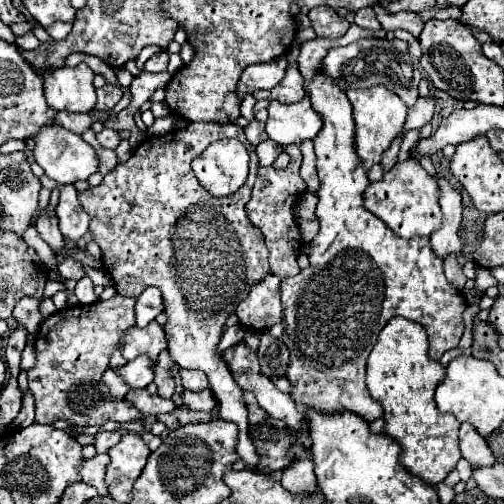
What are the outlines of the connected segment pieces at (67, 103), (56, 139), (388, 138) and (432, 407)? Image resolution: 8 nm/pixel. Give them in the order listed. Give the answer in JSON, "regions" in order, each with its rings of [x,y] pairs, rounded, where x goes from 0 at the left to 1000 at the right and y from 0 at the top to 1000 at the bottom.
{"regions":[[[[159,125],[151,133],[103,137],[95,145],[83,145],[83,153],[91,200],[99,212],[139,224],[171,224],[187,216],[187,145],[171,125]]],[[[95,248],[87,260],[79,260],[67,276],[67,315],[71,323],[87,335],[87,343],[115,359],[115,363],[151,363],[151,359],[171,359],[183,343],[194,339],[194,312],[190,300],[151,264],[115,252],[115,248]]],[[[754,169],[734,173],[734,177],[714,177],[714,181],[690,181],[687,188],[690,188],[690,196],[702,212],[702,244],[706,244],[702,292],[706,292],[706,308],[714,315],[714,323],[722,327],[722,335],[734,335],[742,323],[754,323],[758,304],[786,276],[790,260],[802,248],[810,212],[794,200],[794,192],[786,192],[786,185],[778,185],[778,181],[770,181]]],[[[782,629],[750,665],[726,716],[726,768],[762,812],[758,859],[786,871],[798,887],[794,923],[849,962],[869,962],[913,911],[909,847],[897,823],[877,823],[861,800],[861,776],[881,756],[885,732],[845,704],[849,669],[837,645]]]]}

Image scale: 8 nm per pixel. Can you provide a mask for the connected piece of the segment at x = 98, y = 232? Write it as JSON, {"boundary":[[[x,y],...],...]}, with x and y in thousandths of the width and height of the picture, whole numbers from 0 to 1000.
{"boundary":[[[377,244],[361,260],[353,256],[321,272],[294,272],[266,296],[262,312],[250,323],[234,323],[226,339],[206,347],[206,359],[194,371],[159,379],[155,399],[163,415],[179,427],[179,458],[187,466],[187,478],[202,494],[202,518],[226,558],[230,577],[246,589],[274,589],[290,569],[313,569],[321,577],[333,625],[333,645],[325,653],[333,669],[337,708],[357,728],[397,732],[413,744],[417,772],[437,804],[437,827],[472,843],[468,895],[488,923],[504,927],[512,919],[512,899],[492,867],[492,827],[480,792],[480,772],[464,760],[440,704],[425,692],[437,677],[440,649],[448,633],[464,621],[468,605],[488,589],[496,569],[520,558],[536,538],[524,470],[516,454],[508,454],[492,438],[484,419],[516,327],[504,292],[496,292],[496,343],[488,363],[460,391],[421,391],[405,383],[405,375],[397,375],[397,363],[389,359],[389,347],[377,335],[377,323],[417,284],[437,276],[472,276],[480,288],[492,288],[480,252],[468,252],[460,244]]]}

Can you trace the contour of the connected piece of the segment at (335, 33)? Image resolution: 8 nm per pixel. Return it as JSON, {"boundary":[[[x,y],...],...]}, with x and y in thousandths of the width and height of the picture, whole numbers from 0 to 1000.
{"boundary":[[[643,10],[615,18],[611,34],[615,34],[619,58],[627,62],[631,73],[679,73],[694,54],[694,46],[687,38],[679,38],[663,18],[651,18]]]}

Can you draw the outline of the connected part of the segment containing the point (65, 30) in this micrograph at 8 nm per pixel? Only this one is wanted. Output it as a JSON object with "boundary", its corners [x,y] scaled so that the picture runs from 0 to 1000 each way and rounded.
{"boundary":[[[115,42],[103,52],[97,52],[89,56],[93,65],[109,79],[109,81],[119,81],[139,65],[143,58],[143,46],[129,46]]]}

